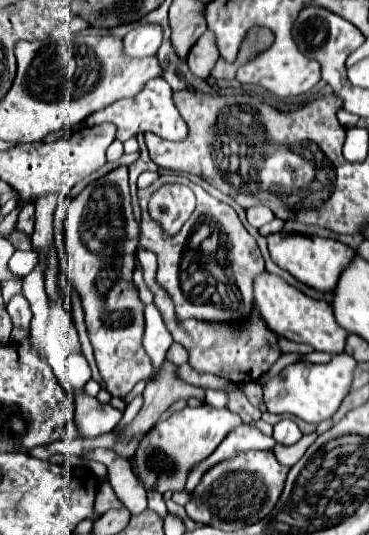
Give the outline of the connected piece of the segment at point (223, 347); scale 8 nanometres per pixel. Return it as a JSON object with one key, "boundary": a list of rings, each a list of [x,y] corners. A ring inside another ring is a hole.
{"boundary":[[[140,248],[138,250],[138,262],[142,266],[144,272],[144,284],[148,286],[148,290],[154,296],[154,304],[162,314],[162,320],[168,328],[168,332],[172,334],[174,342],[182,344],[188,350],[188,364],[200,372],[200,374],[214,374],[220,376],[224,380],[230,380],[234,384],[244,384],[244,382],[256,382],[258,378],[262,378],[264,372],[270,370],[270,366],[280,358],[280,346],[276,346],[278,336],[266,326],[266,322],[262,320],[260,310],[256,308],[256,318],[252,318],[252,322],[244,322],[246,326],[240,326],[240,322],[236,322],[234,328],[230,326],[220,326],[216,322],[194,322],[194,320],[184,320],[182,328],[176,324],[174,318],[174,310],[170,304],[170,296],[156,284],[156,270],[158,270],[158,262],[156,262],[156,254],[150,250]]]}

